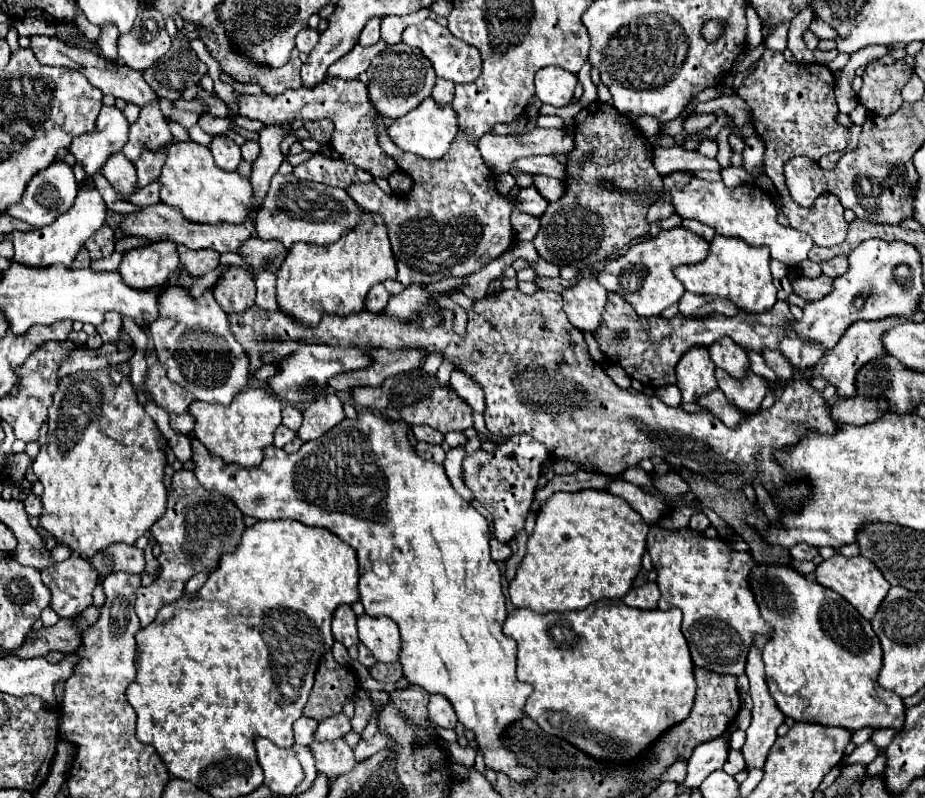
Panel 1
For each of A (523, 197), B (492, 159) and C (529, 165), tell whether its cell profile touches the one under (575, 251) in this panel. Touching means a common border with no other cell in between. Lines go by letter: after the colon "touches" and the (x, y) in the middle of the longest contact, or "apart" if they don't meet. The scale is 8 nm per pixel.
A: touches (545, 209)
B: touches (573, 141)
C: touches (565, 172)

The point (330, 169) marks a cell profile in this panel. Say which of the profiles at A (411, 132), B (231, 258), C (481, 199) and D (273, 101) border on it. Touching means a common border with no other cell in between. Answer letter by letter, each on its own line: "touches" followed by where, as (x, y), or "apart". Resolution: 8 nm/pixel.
A: apart
B: apart
C: touches (359, 182)
D: touches (358, 167)

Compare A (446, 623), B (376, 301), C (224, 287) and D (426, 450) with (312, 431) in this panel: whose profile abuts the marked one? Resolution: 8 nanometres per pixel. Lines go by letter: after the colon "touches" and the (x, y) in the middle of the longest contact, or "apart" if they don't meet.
A: touches (325, 432)
B: apart
C: apart
D: apart

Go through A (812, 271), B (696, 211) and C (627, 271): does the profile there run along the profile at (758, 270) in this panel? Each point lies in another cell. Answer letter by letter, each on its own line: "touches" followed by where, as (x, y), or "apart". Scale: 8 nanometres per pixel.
A: apart
B: touches (746, 242)
C: touches (689, 263)

